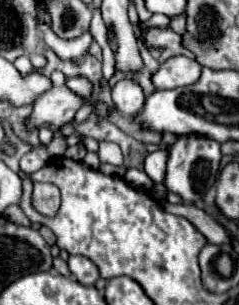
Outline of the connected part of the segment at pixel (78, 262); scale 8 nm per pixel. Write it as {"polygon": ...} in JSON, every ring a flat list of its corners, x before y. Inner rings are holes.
{"polygon":[[73,255,73,257,67,259,67,263,69,263,69,269,71,269,73,277,75,277,81,285,93,285,93,283,99,279,97,267,95,267,87,257]]}

